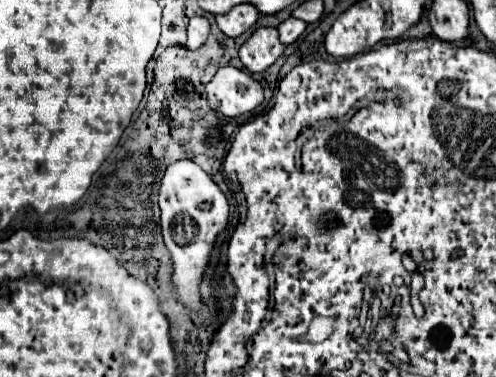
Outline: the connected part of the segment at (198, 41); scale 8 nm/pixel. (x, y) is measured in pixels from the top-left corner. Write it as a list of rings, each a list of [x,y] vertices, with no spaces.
[[[201,16],[191,18],[191,22],[187,26],[187,42],[185,42],[185,48],[187,50],[197,50],[199,46],[205,44],[207,36],[209,36],[209,22],[207,22],[207,18],[201,18]]]

